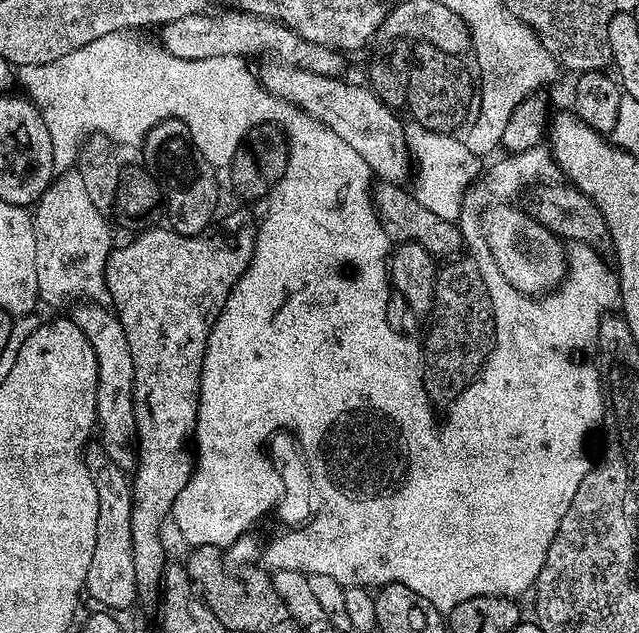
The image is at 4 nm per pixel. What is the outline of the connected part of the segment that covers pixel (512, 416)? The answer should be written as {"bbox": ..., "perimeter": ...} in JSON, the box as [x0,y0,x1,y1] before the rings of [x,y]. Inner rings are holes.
{"bbox":[19,31,621,614],"perimeter":[[[128,31],[116,32],[115,34],[107,34],[103,38],[95,38],[95,42],[87,42],[87,46],[79,46],[79,50],[75,50],[71,54],[63,54],[63,58],[59,58],[55,62],[50,64],[40,64],[39,66],[27,66],[20,73],[19,80],[25,83],[24,91],[27,93],[28,99],[33,101],[33,105],[41,111],[41,117],[43,122],[47,122],[47,134],[51,134],[51,154],[53,155],[53,167],[58,173],[70,171],[76,165],[77,153],[79,151],[79,145],[82,143],[83,135],[89,133],[97,133],[103,136],[108,136],[114,144],[118,146],[124,146],[124,144],[137,144],[140,145],[144,141],[147,133],[152,130],[161,120],[170,119],[170,117],[179,119],[184,122],[187,135],[193,145],[196,148],[199,155],[205,157],[210,162],[218,162],[217,160],[228,161],[231,156],[231,143],[238,142],[253,128],[257,125],[276,125],[277,128],[285,134],[288,139],[289,157],[286,162],[286,170],[283,175],[279,178],[278,182],[272,188],[267,196],[267,203],[269,202],[269,209],[265,212],[265,217],[260,217],[259,223],[255,228],[255,235],[253,237],[253,252],[249,256],[249,265],[245,267],[245,271],[241,273],[239,279],[236,280],[235,286],[231,290],[231,294],[226,296],[225,305],[223,310],[217,313],[217,321],[213,323],[212,328],[209,329],[209,337],[207,338],[207,350],[201,357],[201,400],[196,404],[197,408],[197,426],[195,429],[195,463],[193,465],[193,476],[187,482],[187,486],[183,486],[183,490],[179,490],[179,498],[175,505],[175,515],[172,517],[173,524],[177,527],[177,532],[182,536],[183,539],[189,543],[189,546],[196,546],[198,544],[214,544],[216,548],[224,549],[225,544],[233,544],[240,536],[248,537],[250,533],[254,531],[252,526],[245,524],[245,516],[253,516],[253,508],[261,508],[261,504],[285,504],[287,500],[287,484],[285,484],[285,478],[281,476],[275,460],[271,462],[265,462],[261,458],[257,458],[251,450],[251,432],[259,430],[259,412],[255,412],[255,404],[259,403],[260,400],[265,402],[266,410],[271,414],[275,414],[279,418],[290,420],[291,423],[299,426],[300,435],[299,438],[303,438],[308,442],[307,454],[305,458],[312,458],[316,455],[317,457],[317,473],[319,474],[319,486],[311,488],[309,490],[309,506],[313,510],[317,510],[317,517],[319,518],[319,526],[314,531],[307,530],[306,532],[300,532],[295,534],[291,538],[291,542],[286,544],[284,542],[259,542],[259,552],[265,560],[269,560],[273,555],[277,556],[283,549],[283,552],[290,556],[290,560],[284,561],[284,568],[287,570],[295,570],[296,572],[303,572],[306,574],[327,574],[331,578],[335,578],[335,582],[339,582],[342,588],[368,588],[372,589],[374,586],[384,586],[387,584],[406,584],[411,590],[415,590],[415,594],[419,594],[419,598],[427,598],[427,602],[431,602],[431,606],[435,606],[442,614],[448,614],[455,606],[459,606],[459,602],[467,602],[467,598],[475,598],[476,596],[507,596],[510,598],[521,598],[521,595],[525,591],[532,589],[537,582],[537,575],[539,570],[543,566],[543,562],[547,558],[547,550],[551,546],[551,542],[555,538],[555,534],[559,530],[559,522],[563,522],[563,514],[567,510],[567,506],[571,506],[571,498],[575,498],[575,490],[579,490],[579,482],[583,482],[583,478],[589,473],[591,467],[591,456],[589,460],[589,452],[585,449],[585,443],[589,440],[589,435],[593,431],[598,431],[598,428],[603,420],[605,414],[605,393],[601,391],[601,374],[597,370],[594,356],[594,348],[597,343],[597,331],[601,325],[601,317],[606,311],[605,300],[613,306],[620,305],[621,302],[621,281],[617,279],[617,273],[612,267],[609,268],[604,264],[603,261],[597,257],[598,252],[590,244],[577,244],[576,246],[570,247],[567,252],[567,271],[565,273],[565,279],[561,281],[559,287],[556,290],[549,292],[548,294],[542,295],[538,298],[536,295],[521,292],[515,286],[511,286],[511,282],[507,282],[507,278],[503,278],[503,274],[497,276],[497,284],[493,284],[493,300],[497,300],[497,356],[493,356],[493,364],[489,364],[489,372],[484,372],[481,376],[478,376],[474,381],[471,390],[466,391],[457,397],[451,404],[453,408],[453,416],[449,416],[449,424],[445,424],[445,428],[441,428],[441,432],[437,432],[437,428],[433,428],[433,420],[429,420],[429,408],[425,408],[425,395],[423,394],[424,383],[421,380],[421,368],[415,363],[415,356],[411,354],[411,350],[407,346],[403,346],[398,336],[395,336],[393,332],[389,332],[386,326],[381,324],[381,274],[369,274],[369,266],[371,266],[371,260],[375,256],[375,246],[373,246],[373,240],[371,236],[381,236],[386,232],[385,225],[381,222],[378,209],[374,207],[375,200],[371,195],[371,189],[375,184],[375,177],[373,171],[367,166],[367,162],[359,154],[359,150],[355,150],[347,142],[343,142],[343,138],[339,138],[339,134],[335,134],[331,129],[328,128],[322,120],[318,120],[316,116],[308,116],[306,112],[298,109],[296,104],[290,104],[288,100],[279,98],[278,93],[269,91],[265,87],[264,83],[248,68],[246,61],[240,56],[220,56],[219,58],[199,58],[198,60],[188,60],[187,58],[175,58],[175,54],[171,54],[164,46],[158,46],[156,43],[153,44],[141,44],[141,40],[137,34],[130,34]]]}

